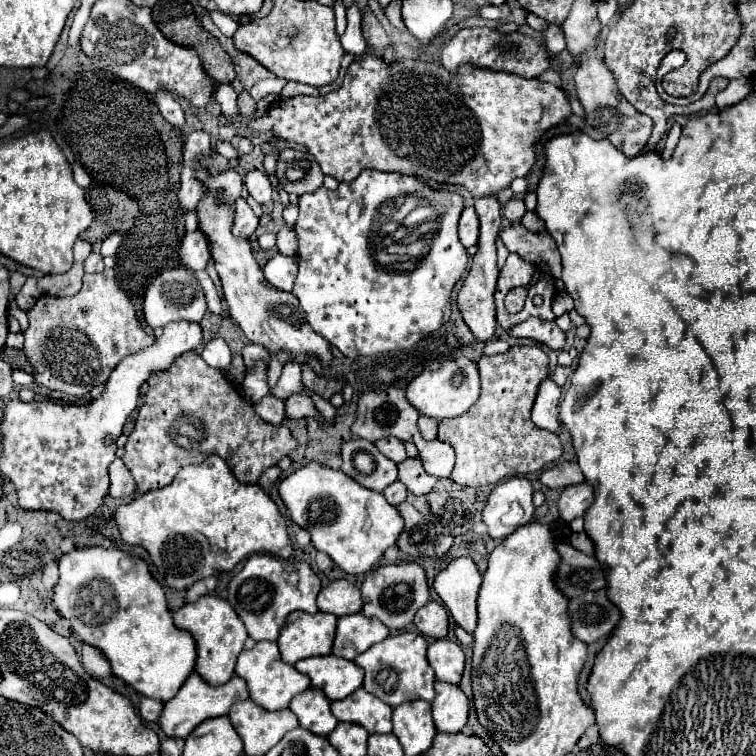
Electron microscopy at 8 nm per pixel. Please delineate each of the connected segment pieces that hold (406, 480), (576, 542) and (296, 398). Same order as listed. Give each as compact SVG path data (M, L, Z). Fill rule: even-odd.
M419 456L415 458L407 458L405 462L399 464L399 480L407 486L409 492L413 492L415 496L421 494L429 494L433 490L433 486L437 484L435 476L429 476L423 470L423 462Z
M585 532L571 534L571 544L573 544L573 548L577 548L577 550L581 550L585 554L595 556L595 544L593 544L593 540Z
M293 394L289 400L285 400L285 414L287 414L287 418L319 416L317 408L313 406L313 402L307 394Z

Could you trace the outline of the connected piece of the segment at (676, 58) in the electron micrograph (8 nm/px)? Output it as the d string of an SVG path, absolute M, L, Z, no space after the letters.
M671 50L671 52L669 52L669 56L665 56L665 58L663 58L663 62L661 62L659 70L657 70L657 80L661 80L667 72L671 72L671 70L683 66L685 61L686 55L684 52L680 50Z

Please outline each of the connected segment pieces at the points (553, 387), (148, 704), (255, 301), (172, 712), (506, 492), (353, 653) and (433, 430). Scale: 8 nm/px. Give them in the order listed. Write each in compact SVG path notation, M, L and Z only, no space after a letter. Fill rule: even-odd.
M547 378L539 392L537 392L537 400L533 406L533 422L535 426L549 430L553 434L561 432L561 422L559 422L559 398L561 398L561 388Z
M143 698L141 706L139 706L139 712L141 712L141 716L143 716L145 722L153 722L153 720L159 720L159 710L161 708L163 708L163 704L159 700Z
M233 168L219 172L219 174L197 170L197 178L207 188L203 200L197 204L199 228L209 236L211 254L213 254L215 268L217 268L217 274L223 284L223 292L225 292L225 300L227 300L231 318L239 324L239 328L243 330L243 334L247 336L247 340L251 344L263 346L269 354L279 354L279 352L285 352L291 356L293 354L309 354L309 356L315 356L323 364L323 368L329 368L331 360L333 360L331 346L325 338L317 336L313 332L313 328L309 328L309 324L305 322L305 312L301 312L299 300L293 296L293 292L281 292L281 290L269 286L267 280L263 278L263 272L261 272L257 260L251 254L249 240L231 236L233 200L239 198L241 186L243 186L239 172ZM217 192L225 194L223 208L215 206L213 196Z
M191 672L189 678L185 680L185 684L181 686L181 690L177 692L177 696L173 700L169 700L169 704L165 704L163 708L163 716L161 716L161 730L169 736L175 738L185 738L195 726L199 726L203 720L207 718L215 718L215 716L225 716L229 712L229 708L235 702L247 700L249 698L249 688L247 682L241 676L233 676L227 684L223 686L211 686L207 684L197 672Z
M515 476L507 478L503 484L497 484L489 494L483 510L487 534L495 540L503 540L519 526L531 522L535 512L531 496L533 488L527 478Z
M363 614L341 616L337 624L333 654L345 660L355 660L371 644L383 642L389 636L389 628L377 620Z
M419 416L417 420L417 426L419 426L419 432L423 436L423 440L433 440L437 436L437 420L433 418L425 418L425 416Z

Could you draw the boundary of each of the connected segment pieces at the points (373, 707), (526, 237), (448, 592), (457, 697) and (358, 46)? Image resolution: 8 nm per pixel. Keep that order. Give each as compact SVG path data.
M365 688L355 690L343 700L331 702L331 712L341 722L353 722L367 728L369 734L391 732L391 706L369 694Z
M515 222L504 227L499 237L509 252L519 254L525 262L531 262L531 264L543 260L555 278L561 276L561 258L549 234L543 234L543 236L533 234L521 222Z
M457 558L449 562L433 582L435 592L451 612L457 626L469 634L477 628L477 592L481 574L471 558Z
M435 682L433 720L439 732L461 732L469 718L469 698L455 684Z
M357 6L347 8L347 30L341 36L341 44L351 56L363 56L367 52L367 42L361 32L361 12Z

